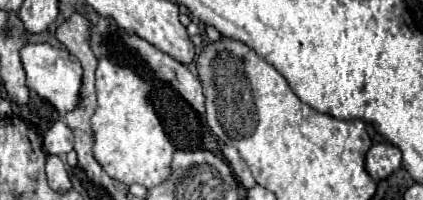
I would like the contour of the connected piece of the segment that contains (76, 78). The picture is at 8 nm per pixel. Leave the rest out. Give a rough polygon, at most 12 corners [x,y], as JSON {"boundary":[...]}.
{"boundary":[[27,44],[27,86],[59,114],[81,104],[83,68],[67,50]]}

